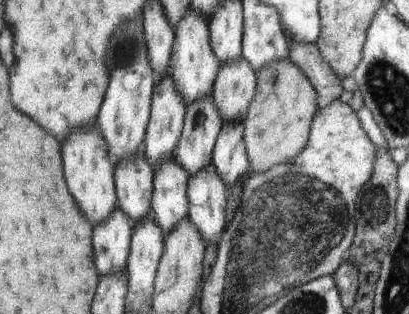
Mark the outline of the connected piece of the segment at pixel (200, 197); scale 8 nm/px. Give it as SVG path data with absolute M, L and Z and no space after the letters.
M205 167L200 174L187 179L188 218L199 229L206 243L217 246L225 228L225 183L213 167Z

